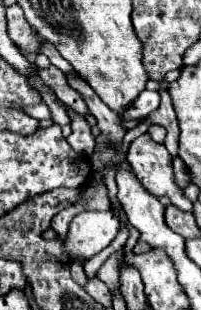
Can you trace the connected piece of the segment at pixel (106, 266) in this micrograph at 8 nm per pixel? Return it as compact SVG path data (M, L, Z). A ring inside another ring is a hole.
M118 250L116 254L112 254L112 256L102 264L102 268L98 270L98 278L100 278L110 290L118 288L118 262L120 262L120 252L122 252L122 250Z

